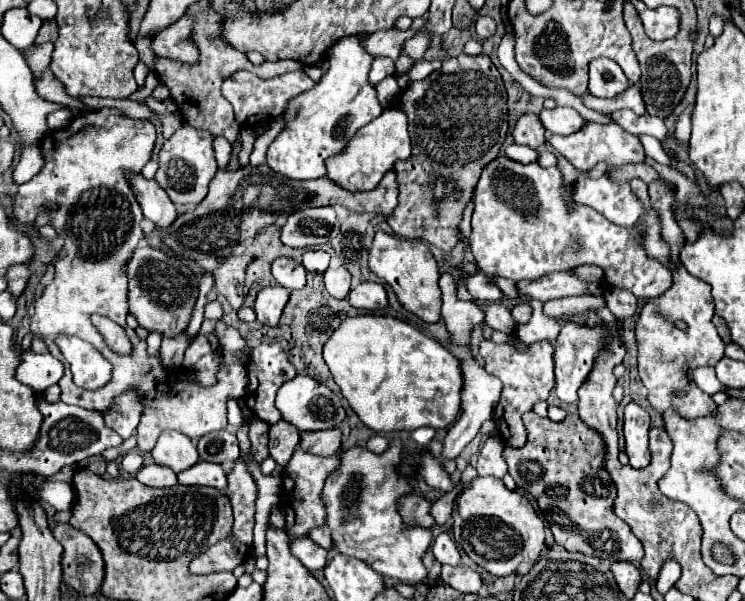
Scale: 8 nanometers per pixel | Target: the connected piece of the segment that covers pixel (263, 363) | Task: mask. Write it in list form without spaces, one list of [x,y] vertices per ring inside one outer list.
[[[262,342],[256,348],[252,348],[252,356],[246,364],[246,370],[248,370],[248,386],[246,386],[246,394],[244,394],[246,406],[260,420],[264,420],[268,424],[276,424],[278,420],[282,420],[280,410],[274,406],[276,392],[284,382],[292,380],[298,374],[296,368],[290,364],[286,350],[280,346],[280,342]]]

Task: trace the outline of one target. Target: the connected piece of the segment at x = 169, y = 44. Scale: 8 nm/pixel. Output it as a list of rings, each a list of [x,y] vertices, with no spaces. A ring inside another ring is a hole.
[[[182,16],[172,26],[164,28],[152,40],[152,52],[160,58],[172,58],[180,62],[198,62],[198,48],[192,36],[192,16]]]

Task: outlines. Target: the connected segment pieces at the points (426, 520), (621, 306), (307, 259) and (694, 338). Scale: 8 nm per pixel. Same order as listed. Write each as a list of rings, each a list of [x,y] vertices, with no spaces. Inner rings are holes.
[[[408,494],[408,496],[400,498],[400,502],[398,502],[398,512],[402,514],[406,526],[430,528],[430,526],[434,524],[434,522],[432,522],[432,516],[430,516],[430,502],[426,502],[426,500],[420,498],[420,496]]]
[[[606,290],[606,306],[618,320],[626,320],[636,312],[636,296],[628,290]]]
[[[308,250],[304,254],[304,268],[310,270],[310,272],[318,272],[318,274],[324,274],[326,268],[328,268],[328,262],[330,262],[330,254],[324,252],[324,250]]]
[[[676,262],[676,272],[672,266],[668,266],[668,270],[672,272],[672,286],[660,298],[648,298],[636,320],[638,372],[648,388],[648,402],[654,410],[664,412],[666,408],[676,408],[686,418],[708,416],[714,412],[716,404],[694,384],[688,372],[700,366],[714,366],[724,356],[724,342],[712,324],[714,302],[710,296],[710,286],[692,276],[682,262]],[[676,320],[684,320],[688,328],[676,328]],[[672,390],[686,390],[686,394],[672,398]]]

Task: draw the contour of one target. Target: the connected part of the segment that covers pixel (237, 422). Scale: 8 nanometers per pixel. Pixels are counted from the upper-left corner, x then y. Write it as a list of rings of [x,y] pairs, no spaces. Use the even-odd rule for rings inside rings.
[[[235,398],[228,399],[226,405],[228,418],[227,428],[234,428],[234,432],[236,432],[245,423],[245,420]]]

